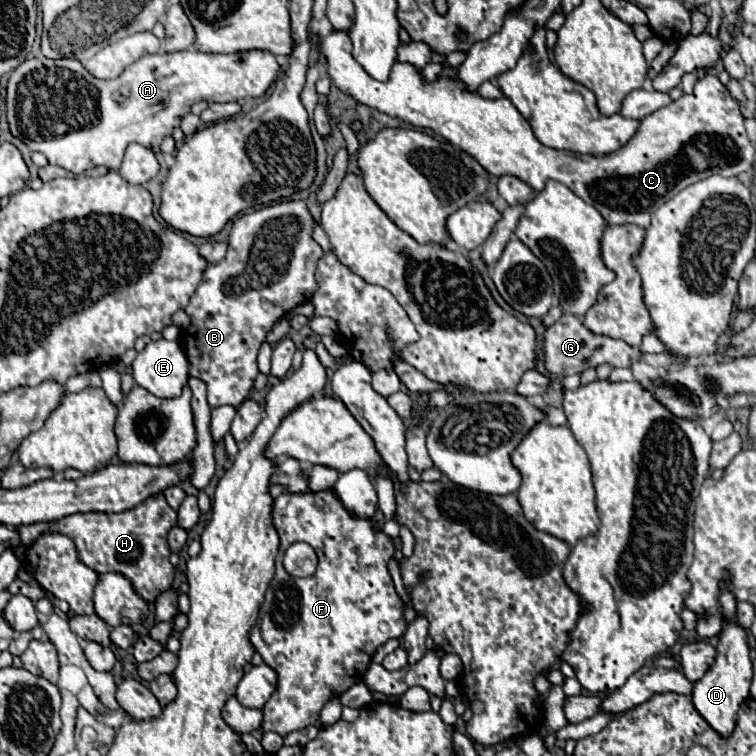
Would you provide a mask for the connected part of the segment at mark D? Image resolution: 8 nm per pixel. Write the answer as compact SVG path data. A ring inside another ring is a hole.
M728 584L722 586L722 596L720 596L720 604L724 608L724 618L726 618L726 628L720 636L720 642L716 646L718 656L714 666L710 668L710 672L706 672L706 676L698 682L694 682L694 692L692 692L692 702L696 706L696 710L700 712L700 716L722 736L722 738L730 738L734 728L736 728L736 720L738 720L738 710L740 704L748 698L748 688L750 688L750 680L752 680L752 662L750 662L750 648L746 642L746 632L742 628L738 628L730 618L736 612L736 600L734 594L730 592Z

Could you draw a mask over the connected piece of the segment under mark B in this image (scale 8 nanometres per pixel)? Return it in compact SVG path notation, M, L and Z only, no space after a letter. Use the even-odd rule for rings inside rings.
M288 200L288 202L278 202L278 204L272 204L272 206L262 206L258 210L250 210L242 216L238 216L232 224L232 232L230 232L230 238L228 238L228 252L224 256L222 262L218 264L208 264L208 268L204 270L204 276L202 276L202 282L200 282L200 288L196 290L196 294L190 298L190 304L184 308L184 312L190 316L190 326L186 330L182 330L180 334L180 346L188 358L188 374L190 376L196 376L200 378L206 386L208 386L208 404L212 408L218 408L218 406L234 406L238 408L250 394L252 390L252 384L254 384L254 378L258 376L258 364L256 364L256 356L258 356L258 350L262 346L262 342L266 340L268 332L274 328L274 324L284 318L294 306L298 304L304 304L312 298L312 292L316 290L316 280L314 280L314 270L316 270L316 262L320 260L320 256L324 254L322 248L318 246L318 242L314 242L314 238L310 236L310 228L314 224L314 218L310 216L308 208L306 208L306 202L304 200Z

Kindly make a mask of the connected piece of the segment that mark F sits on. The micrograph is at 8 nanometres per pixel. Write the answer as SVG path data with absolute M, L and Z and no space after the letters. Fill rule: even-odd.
M332 488L278 496L272 506L272 526L280 536L276 574L268 586L264 604L260 608L260 620L250 630L250 642L254 650L264 658L264 662L278 674L278 688L262 708L262 730L272 730L280 736L288 736L294 730L316 724L322 706L330 698L336 698L356 682L362 682L376 648L390 638L400 638L406 630L406 620L404 602L396 594L388 572L388 562L390 558L394 558L394 544L390 536L382 530L376 530L374 520L354 516L338 500ZM294 542L306 542L316 550L318 568L314 576L294 578L284 570L284 552Z

